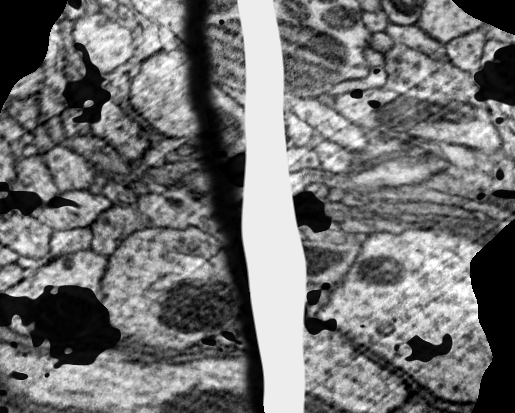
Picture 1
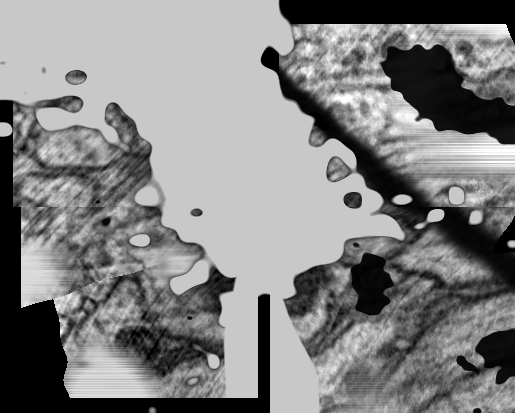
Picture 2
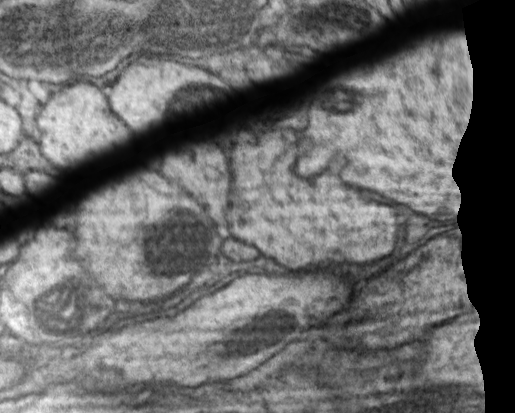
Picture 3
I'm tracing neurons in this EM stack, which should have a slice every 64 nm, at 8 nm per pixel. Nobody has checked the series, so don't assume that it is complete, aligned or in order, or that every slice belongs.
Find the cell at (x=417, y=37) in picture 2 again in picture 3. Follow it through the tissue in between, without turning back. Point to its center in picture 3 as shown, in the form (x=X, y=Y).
(x=325, y=13)

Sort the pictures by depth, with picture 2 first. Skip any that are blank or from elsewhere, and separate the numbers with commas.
2, 1, 3

